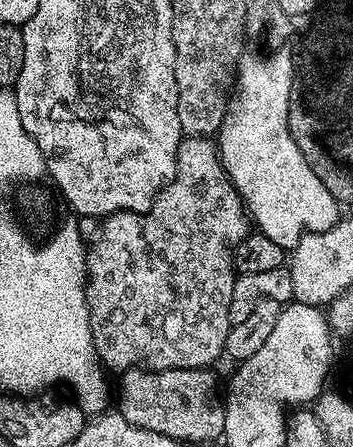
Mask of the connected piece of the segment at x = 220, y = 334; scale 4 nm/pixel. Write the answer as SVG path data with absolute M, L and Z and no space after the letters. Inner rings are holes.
M183 138L178 147L178 160L174 178L162 188L147 211L118 211L107 215L101 220L102 228L89 244L86 253L86 304L90 314L90 328L94 338L94 348L102 361L103 368L121 373L130 367L148 367L152 371L167 371L168 369L213 368L218 358L223 358L230 332L228 304L232 301L232 285L236 278L234 270L234 250L245 235L251 234L252 223L248 212L242 205L238 191L230 184L230 179L222 167L222 156L218 154L218 144L213 138L195 139Z

